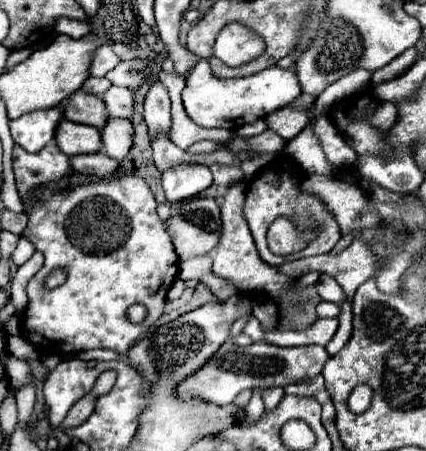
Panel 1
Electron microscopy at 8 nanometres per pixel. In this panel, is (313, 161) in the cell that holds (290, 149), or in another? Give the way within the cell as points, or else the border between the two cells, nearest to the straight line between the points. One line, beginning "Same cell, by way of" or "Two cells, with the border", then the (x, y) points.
Same cell, by way of (303, 149)

